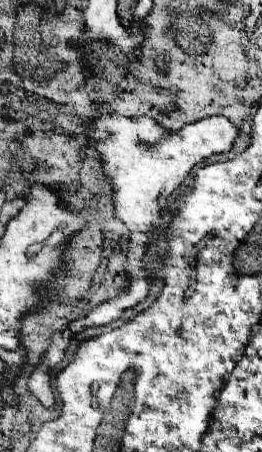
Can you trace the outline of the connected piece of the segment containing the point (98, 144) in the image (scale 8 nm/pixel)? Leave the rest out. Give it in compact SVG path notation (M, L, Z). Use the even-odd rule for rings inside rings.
M119 114L97 116L85 126L85 136L83 136L85 146L99 154L103 176L111 182L111 190L113 190L111 198L113 198L113 208L115 208L113 216L119 222L123 222L129 230L129 250L127 250L127 262L125 262L125 276L127 276L129 286L125 290L117 292L111 300L99 304L93 310L93 314L87 314L79 320L69 322L67 328L63 328L63 330L51 332L51 336L49 336L51 346L27 380L29 392L33 396L37 396L45 408L53 408L53 402L55 402L53 392L49 388L49 366L55 366L61 360L65 348L69 346L69 336L79 330L85 330L85 328L109 324L111 320L119 318L125 308L131 308L141 298L145 298L147 280L151 278L151 272L141 270L139 262L145 252L145 244L151 238L149 228L153 228L153 224L159 222L161 208L165 206L167 198L179 188L179 184L187 178L189 168L193 168L197 162L201 162L213 154L231 150L237 132L239 132L237 126L233 126L223 116L203 118L199 122L183 126L177 132L163 128L161 124L157 124L155 120L151 120L147 116L119 116Z

